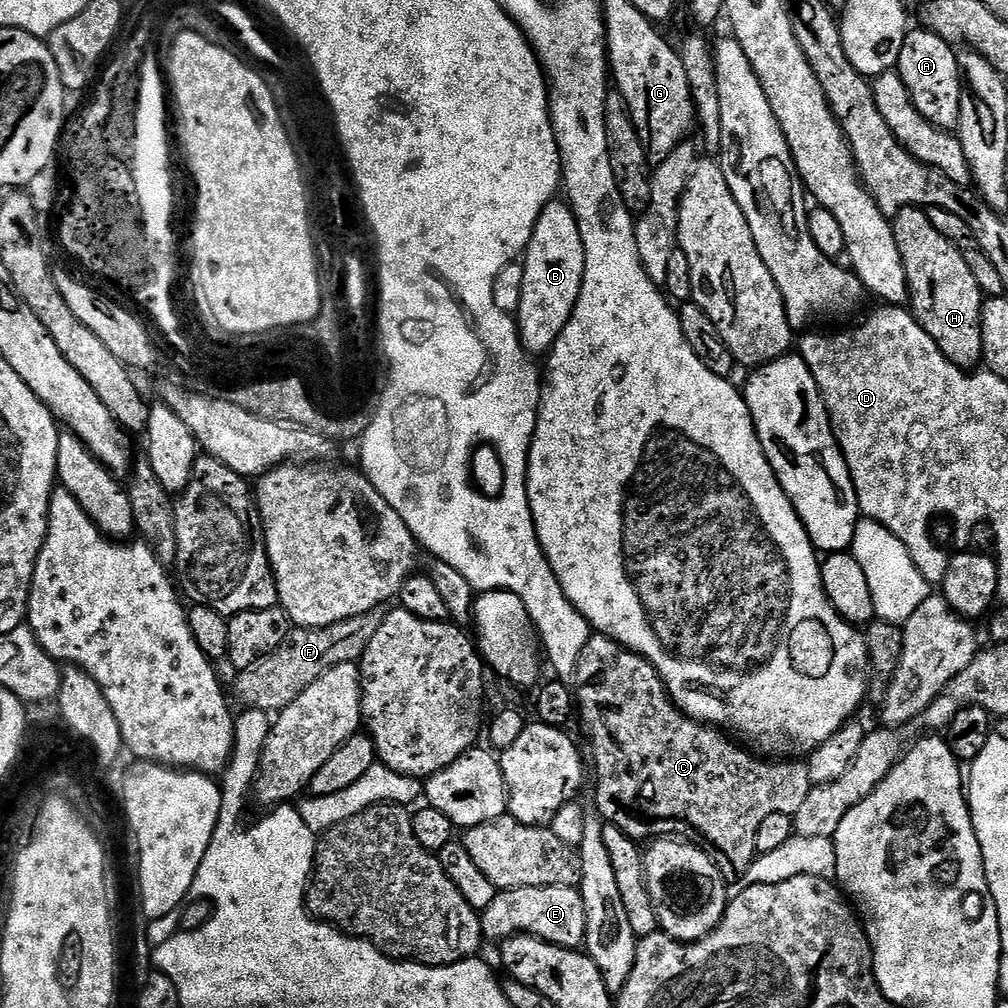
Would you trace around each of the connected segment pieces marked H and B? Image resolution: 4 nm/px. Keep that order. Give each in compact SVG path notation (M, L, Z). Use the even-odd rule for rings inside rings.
M903 208L892 220L892 229L906 270L912 317L934 338L938 350L951 364L965 370L975 369L982 360L982 293L974 274L970 274L970 266L966 266L966 258L934 230L925 209Z
M567 203L547 204L532 231L522 256L524 281L522 302L518 313L520 343L529 353L547 353L562 334L566 322L576 309L584 277L584 247L578 222Z

